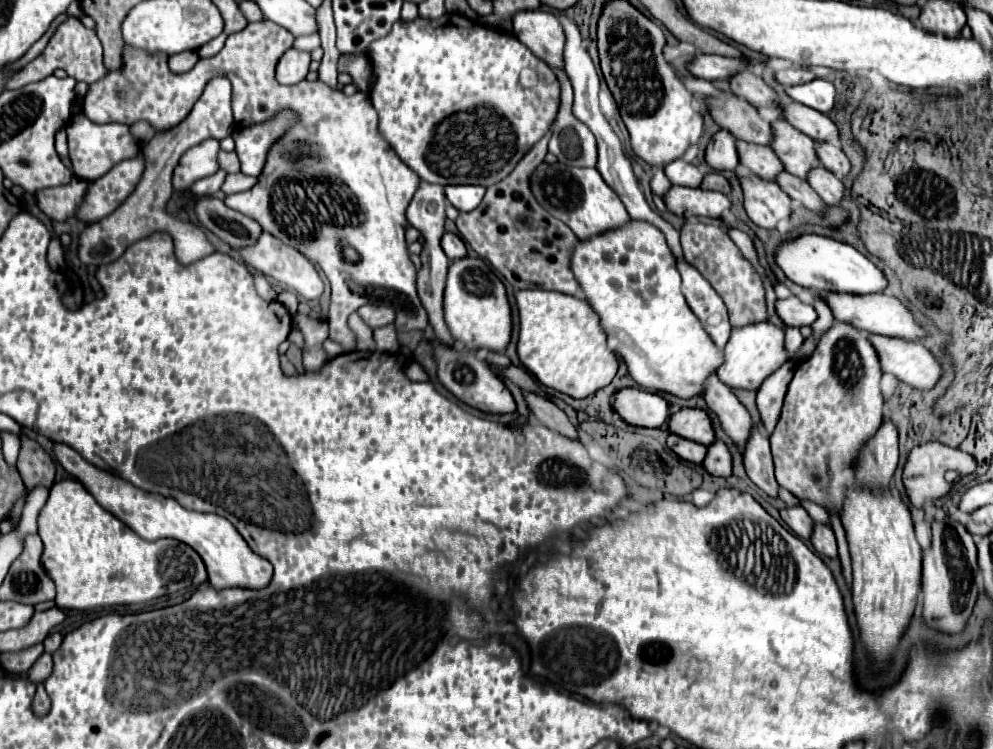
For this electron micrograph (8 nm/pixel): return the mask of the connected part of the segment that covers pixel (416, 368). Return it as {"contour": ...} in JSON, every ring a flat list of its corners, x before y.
{"contour":[[412,362,412,364,406,366,406,376,408,376,412,382,424,382,424,380,428,380,428,374,426,374,426,372,422,370,422,366,416,364,416,362]]}

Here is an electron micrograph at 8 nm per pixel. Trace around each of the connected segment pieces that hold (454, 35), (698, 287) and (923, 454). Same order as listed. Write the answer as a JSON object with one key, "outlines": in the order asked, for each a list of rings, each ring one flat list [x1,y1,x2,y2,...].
{"outlines":[[[446,14,444,18,438,20,428,20,428,18,414,18,410,22,398,20,388,36,380,38,380,42,372,42,366,50,366,56,372,64,374,72,374,84,370,88,370,100,372,106,378,112,378,130,382,138,394,148,394,152,400,156,402,162,406,162,424,182,448,186,448,184,480,184,480,186,492,186,500,180,504,180,520,162,520,158,546,134,548,126,552,126,558,106,560,106,560,82,552,68,548,68,540,58,536,58,514,34,502,32,502,30,492,30,488,26,482,26,466,16,460,14]],[[678,262,678,272,682,276,682,294,688,306,702,322,716,348,722,350,730,334,730,322,724,300,710,286,710,282,704,280,704,276,688,262]],[[926,442,922,446,916,446,910,456,908,456,908,462,906,462,906,468,904,468,904,486,906,486,906,494,910,498,910,502,918,508,922,508,922,502,926,498,934,498,938,500,940,496,944,496,950,488,952,488,952,482,948,482,944,478,944,474,948,470,954,470,954,472,960,472,960,478,962,476,970,476,976,472,976,460,958,450,958,448,950,448,950,446,944,446,940,442]]]}

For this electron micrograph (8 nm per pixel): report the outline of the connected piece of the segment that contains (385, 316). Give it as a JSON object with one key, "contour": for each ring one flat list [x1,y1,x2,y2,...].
{"contour":[[366,304,366,306,358,308,358,314,360,314,360,318,362,318,362,320,372,328,372,330,394,322,392,308,388,308,388,306,374,306,374,304]]}

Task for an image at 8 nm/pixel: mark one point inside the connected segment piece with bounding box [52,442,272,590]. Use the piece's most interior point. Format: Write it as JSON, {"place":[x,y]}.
{"place":[229,561]}

